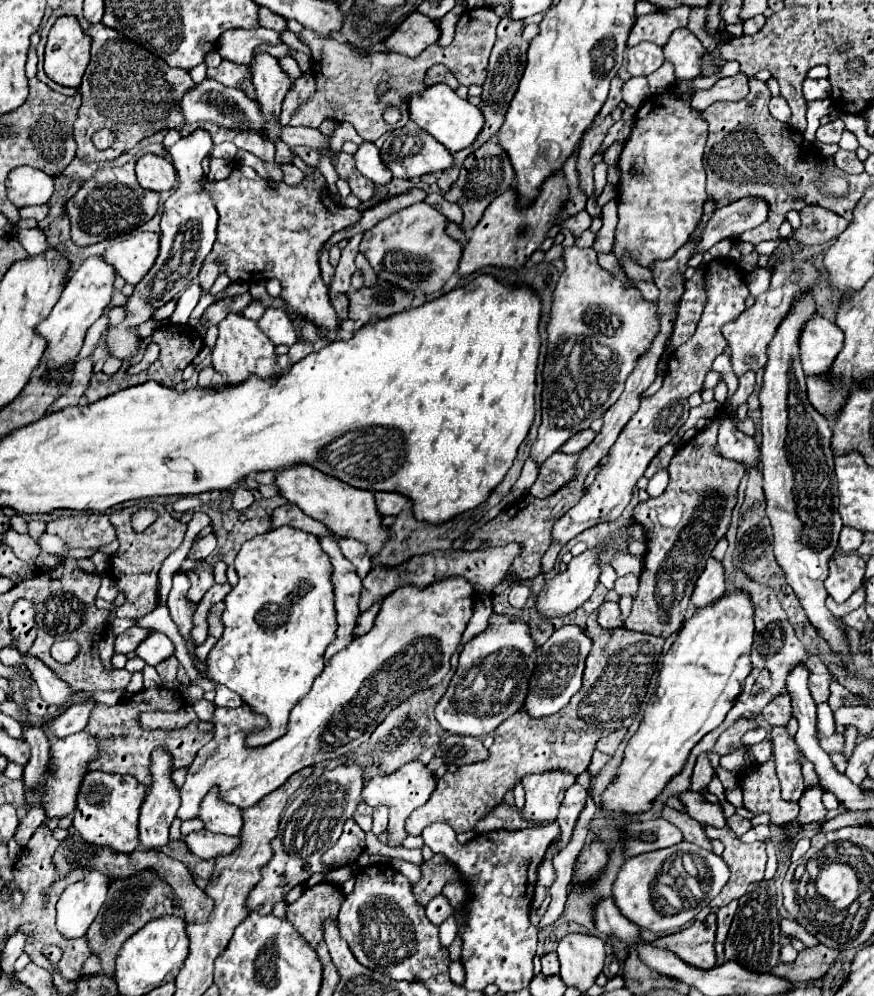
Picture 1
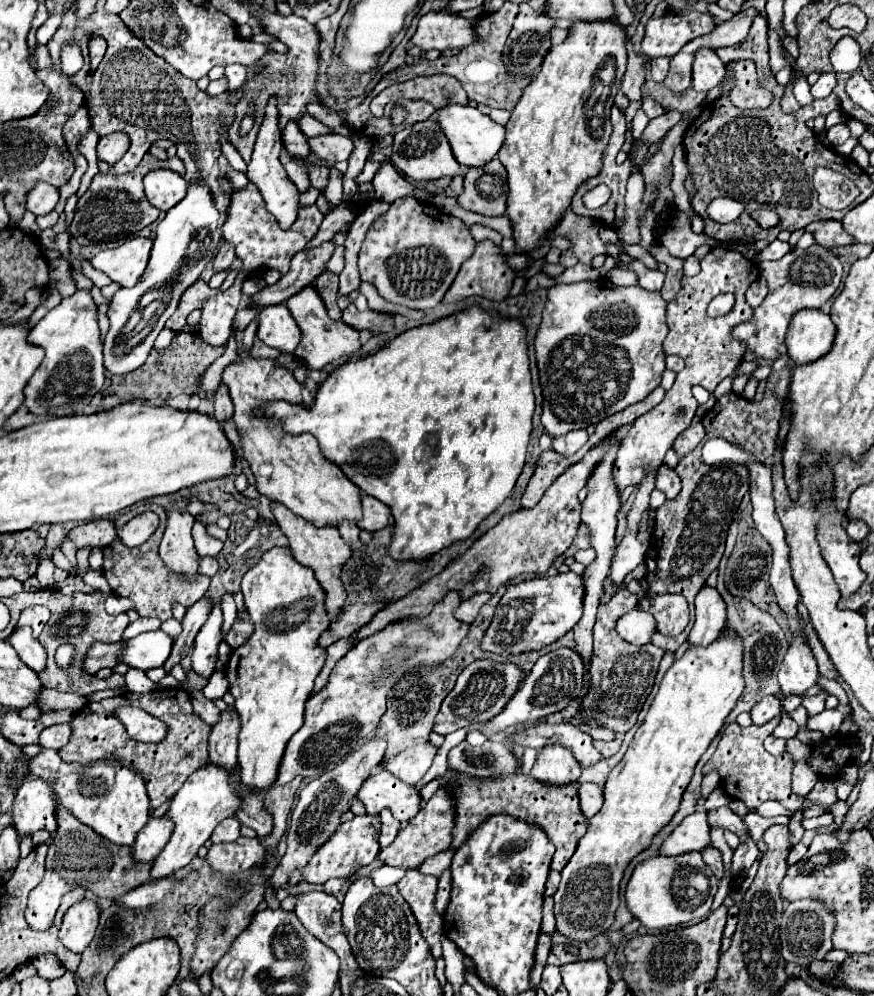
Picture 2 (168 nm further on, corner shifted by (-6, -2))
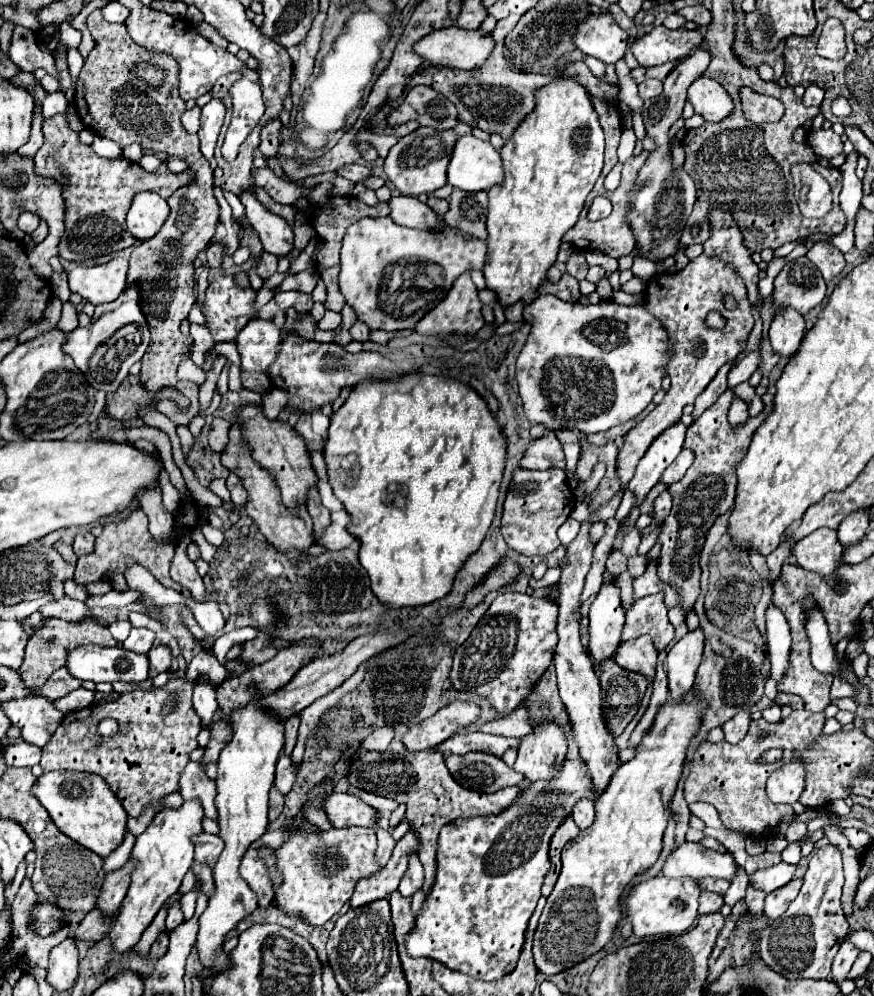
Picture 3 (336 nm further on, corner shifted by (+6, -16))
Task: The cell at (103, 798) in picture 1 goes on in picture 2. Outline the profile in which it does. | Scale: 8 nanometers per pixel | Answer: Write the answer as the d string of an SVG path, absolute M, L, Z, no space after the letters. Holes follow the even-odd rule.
M43 748L37 756L29 758L27 766L33 776L45 776L55 782L55 794L59 804L65 806L79 822L87 824L115 844L133 846L137 832L149 820L151 804L145 792L147 788L143 778L139 778L139 774L117 762L97 762L91 766L65 764L55 750Z

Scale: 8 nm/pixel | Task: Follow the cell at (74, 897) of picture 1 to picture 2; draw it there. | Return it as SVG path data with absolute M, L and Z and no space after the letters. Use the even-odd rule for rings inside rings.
M83 898L65 912L63 924L59 928L59 940L71 952L83 952L95 936L97 922L99 922L97 902Z

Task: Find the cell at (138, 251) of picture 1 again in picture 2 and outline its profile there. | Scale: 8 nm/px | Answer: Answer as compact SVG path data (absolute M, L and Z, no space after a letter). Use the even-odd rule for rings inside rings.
M133 238L125 244L99 252L91 264L93 268L105 272L113 282L131 288L143 276L147 268L147 258L151 254L153 240L151 238Z

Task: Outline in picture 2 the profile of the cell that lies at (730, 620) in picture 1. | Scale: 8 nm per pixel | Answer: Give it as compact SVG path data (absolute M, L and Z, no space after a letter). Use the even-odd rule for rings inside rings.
M705 584L695 596L695 624L687 638L689 644L699 646L689 646L663 676L645 722L639 726L623 760L607 778L601 810L589 820L589 828L579 840L575 854L561 870L561 884L553 896L557 930L561 934L573 940L589 940L613 924L619 904L619 882L627 864L641 850L649 848L651 838L677 812L699 758L735 708L745 686L743 642L739 642L737 634L723 628L725 602L715 586Z

